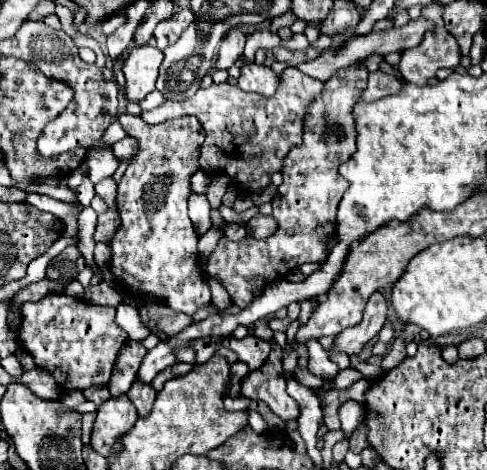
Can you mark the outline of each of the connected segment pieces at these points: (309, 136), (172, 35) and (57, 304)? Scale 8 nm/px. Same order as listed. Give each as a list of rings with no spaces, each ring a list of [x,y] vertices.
[[[346,65],[346,69],[338,69],[338,73],[324,83],[324,91],[318,93],[310,109],[306,109],[302,145],[296,145],[286,155],[282,167],[284,183],[272,201],[272,215],[278,221],[278,231],[268,239],[244,237],[240,241],[230,241],[222,237],[212,255],[205,259],[206,272],[224,283],[232,303],[240,309],[252,303],[254,289],[264,289],[298,263],[324,263],[328,235],[336,229],[338,201],[350,185],[340,177],[338,167],[356,151],[358,131],[352,109],[362,97],[362,89],[366,89],[366,79],[368,69],[364,65]]]
[[[182,9],[182,11],[174,13],[170,19],[158,23],[156,29],[154,29],[156,47],[158,49],[164,49],[164,47],[172,45],[182,35],[182,31],[192,23],[192,19],[194,19],[192,9]]]
[[[46,295],[36,303],[22,305],[18,341],[32,355],[36,367],[48,371],[60,389],[84,391],[92,385],[108,385],[118,351],[128,339],[128,333],[114,319],[114,307],[92,305],[68,295]]]

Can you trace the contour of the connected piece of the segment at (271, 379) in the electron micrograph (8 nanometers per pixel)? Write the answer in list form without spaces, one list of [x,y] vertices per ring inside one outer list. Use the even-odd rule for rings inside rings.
[[[274,347],[274,355],[256,371],[252,371],[242,383],[242,395],[248,399],[264,401],[272,413],[284,421],[296,421],[300,417],[298,403],[286,393],[286,381],[280,379],[282,351]]]

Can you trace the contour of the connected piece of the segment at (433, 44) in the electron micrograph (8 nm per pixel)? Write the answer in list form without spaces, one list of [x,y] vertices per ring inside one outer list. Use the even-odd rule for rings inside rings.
[[[424,5],[422,17],[436,23],[434,33],[426,33],[422,43],[414,49],[402,51],[398,71],[408,83],[426,85],[430,77],[436,77],[436,71],[442,67],[456,67],[460,63],[460,49],[456,39],[446,31],[442,21],[444,5]]]

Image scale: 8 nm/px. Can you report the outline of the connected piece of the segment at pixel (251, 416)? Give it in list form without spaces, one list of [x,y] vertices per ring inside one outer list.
[[[255,410],[248,411],[248,425],[256,431],[256,433],[266,433],[268,425],[264,421],[262,415]]]

